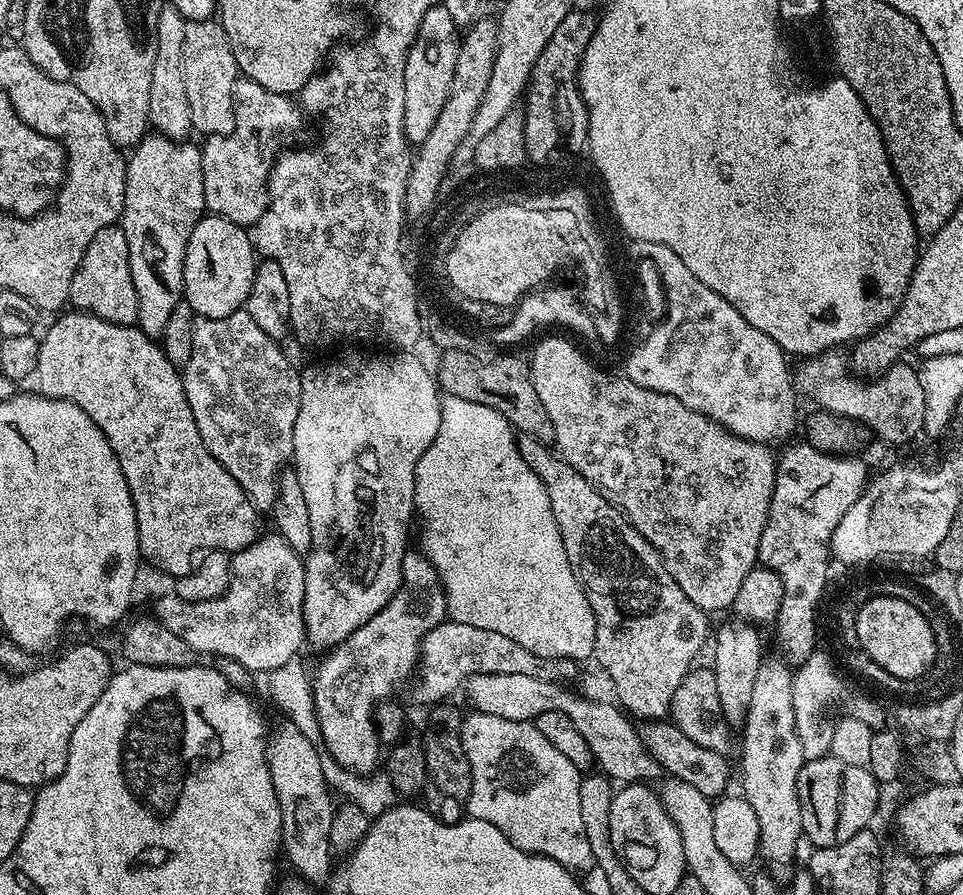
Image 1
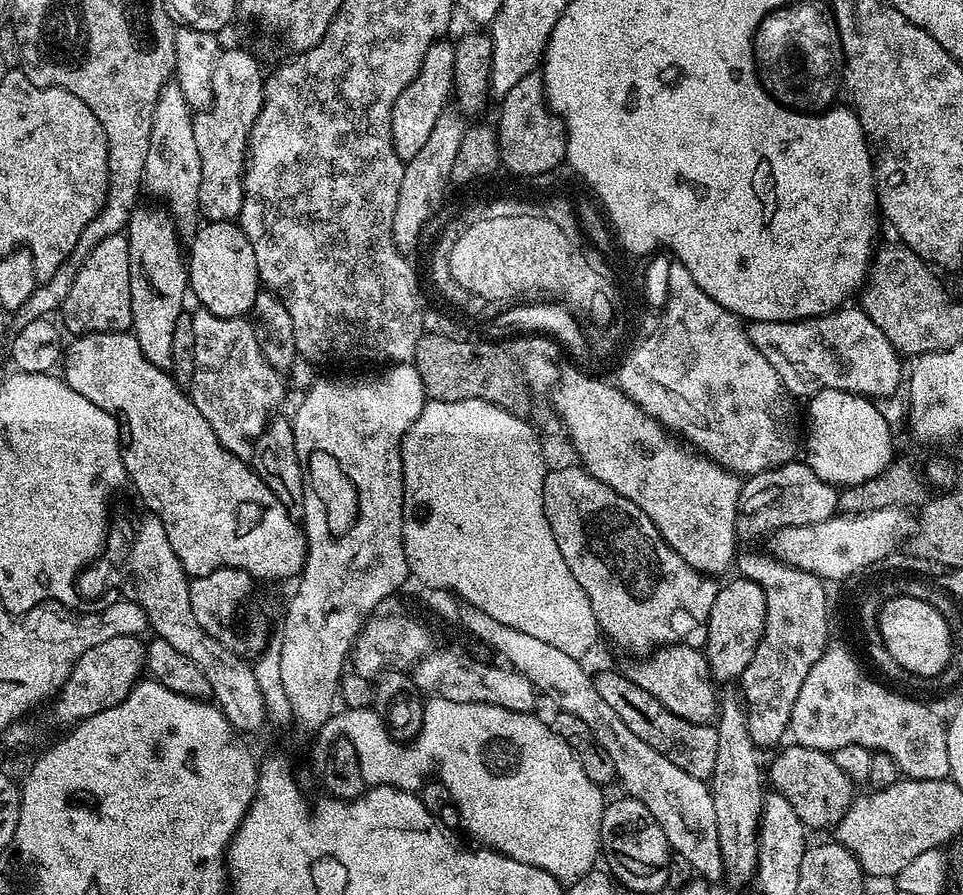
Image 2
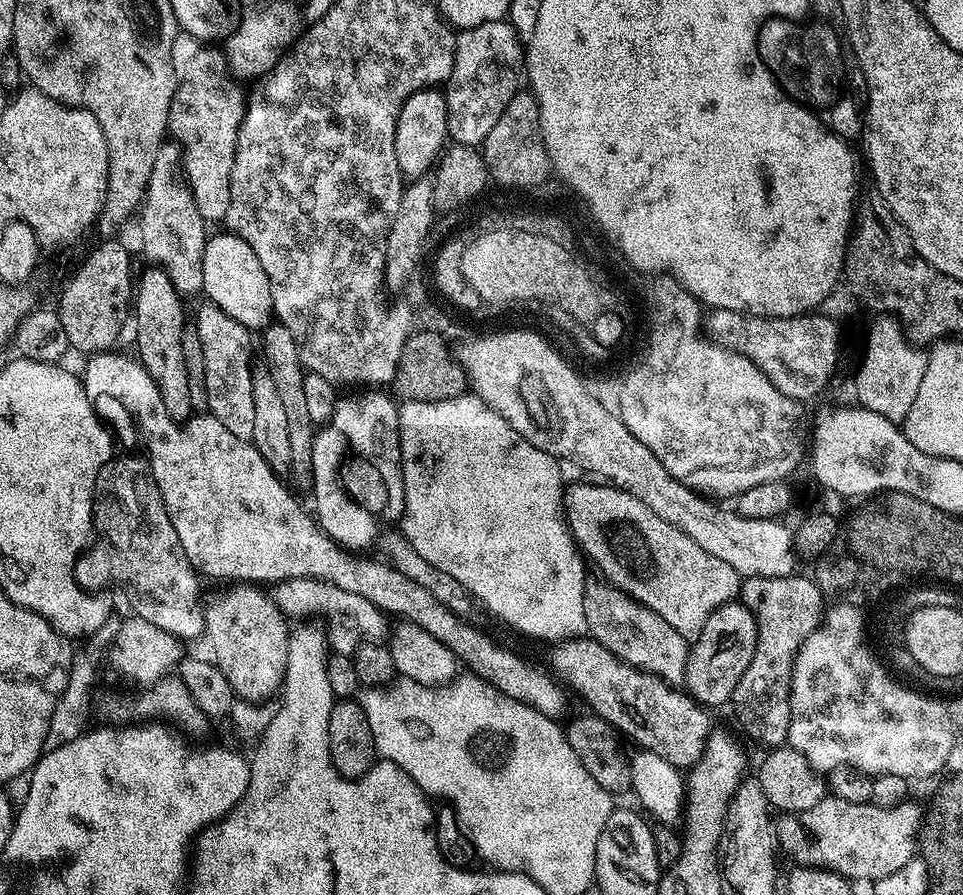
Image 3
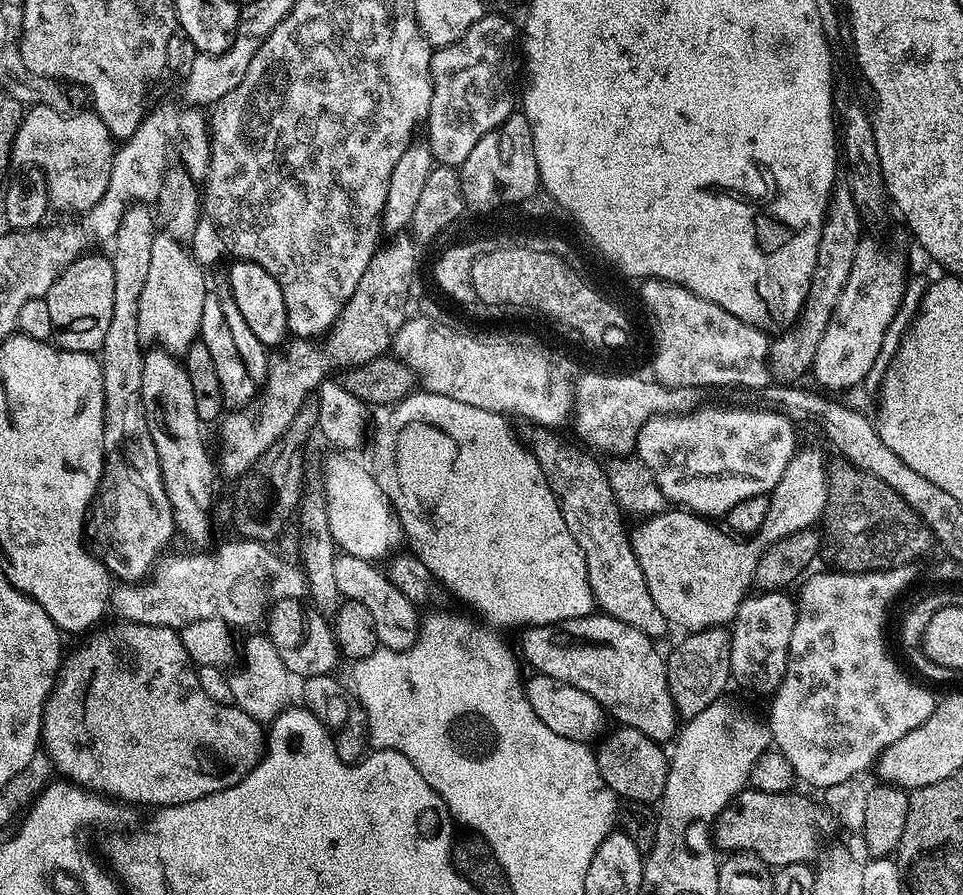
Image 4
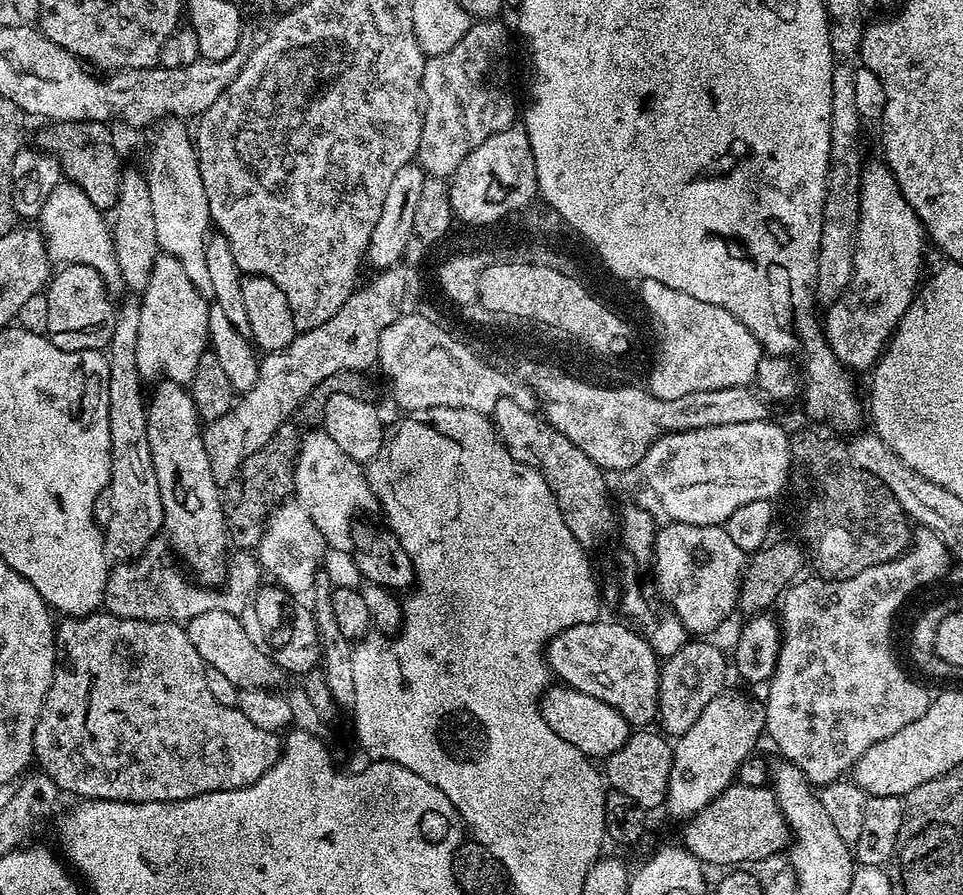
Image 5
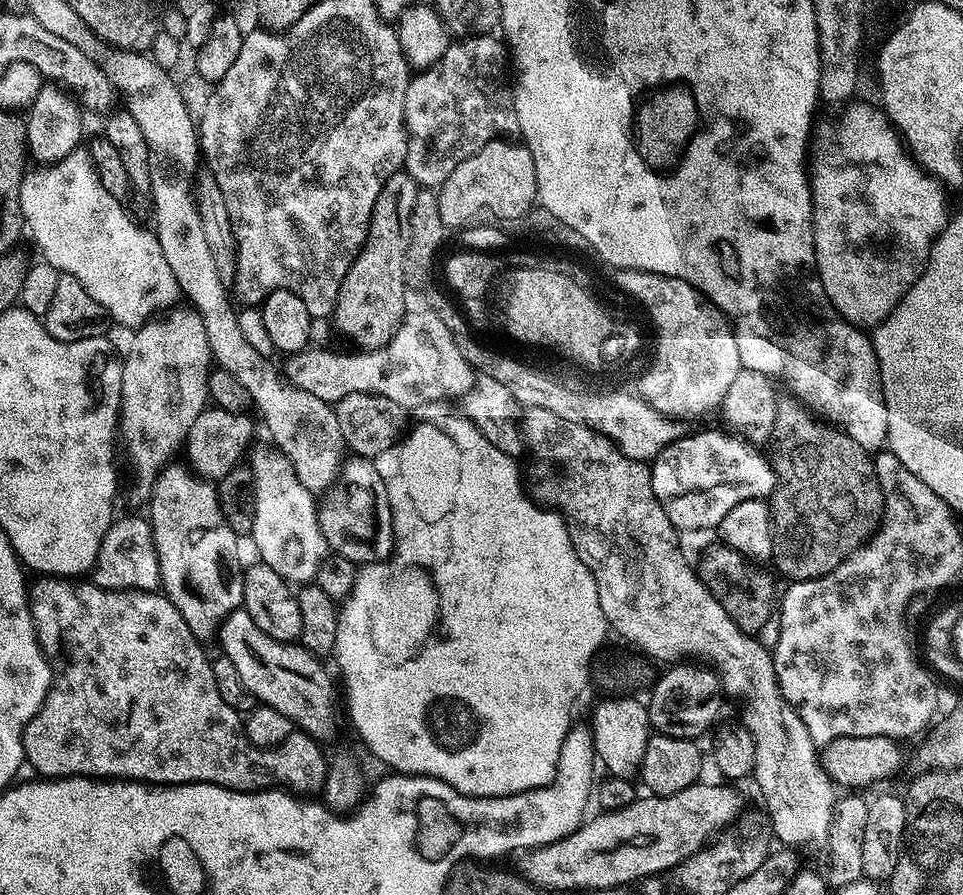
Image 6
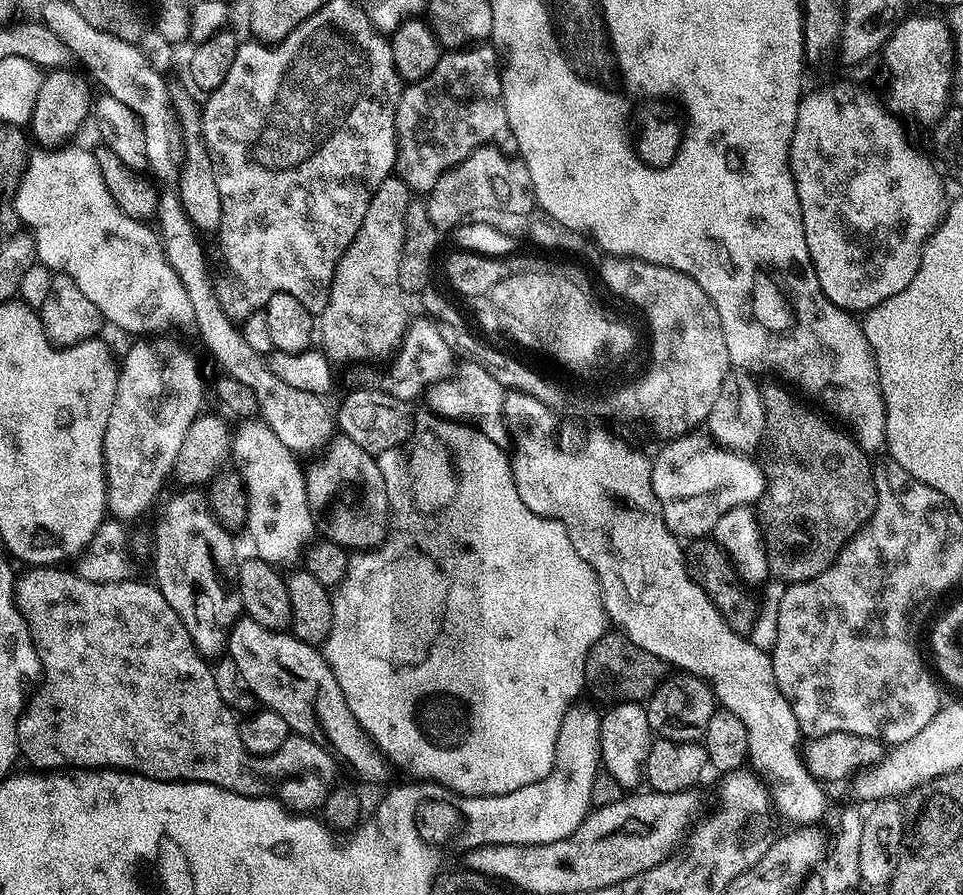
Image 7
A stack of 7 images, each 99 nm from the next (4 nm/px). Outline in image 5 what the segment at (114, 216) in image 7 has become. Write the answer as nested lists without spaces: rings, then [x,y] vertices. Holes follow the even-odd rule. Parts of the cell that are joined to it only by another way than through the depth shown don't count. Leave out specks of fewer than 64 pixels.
[[[53,183],[49,187],[48,197],[38,217],[38,229],[44,237],[49,261],[61,260],[59,263],[64,266],[91,268],[97,277],[101,276],[99,279],[105,285],[117,283],[121,277],[113,244],[113,225],[109,217],[104,217],[105,213],[97,208],[80,185],[65,183]]]

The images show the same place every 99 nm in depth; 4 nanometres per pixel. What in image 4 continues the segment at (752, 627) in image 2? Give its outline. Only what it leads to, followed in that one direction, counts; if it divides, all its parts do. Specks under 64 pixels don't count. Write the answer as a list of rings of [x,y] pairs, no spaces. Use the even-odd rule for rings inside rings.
[[[727,627],[702,628],[698,632],[685,635],[685,640],[671,653],[667,653],[668,685],[674,698],[676,711],[681,717],[691,718],[702,714],[706,706],[717,703],[724,687],[732,680],[730,650],[732,634]]]

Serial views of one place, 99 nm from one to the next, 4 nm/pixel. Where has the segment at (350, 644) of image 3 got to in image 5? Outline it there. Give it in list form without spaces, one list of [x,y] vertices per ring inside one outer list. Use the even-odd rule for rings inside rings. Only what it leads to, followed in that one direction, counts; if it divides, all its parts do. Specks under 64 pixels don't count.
[[[240,550],[231,557],[228,566],[226,587],[206,589],[184,580],[181,569],[166,566],[154,552],[140,557],[136,564],[124,562],[109,569],[105,577],[104,596],[110,600],[105,609],[118,617],[134,617],[139,620],[173,620],[176,623],[189,623],[199,616],[214,610],[222,610],[232,615],[243,615],[261,585],[262,569],[257,557]]]

